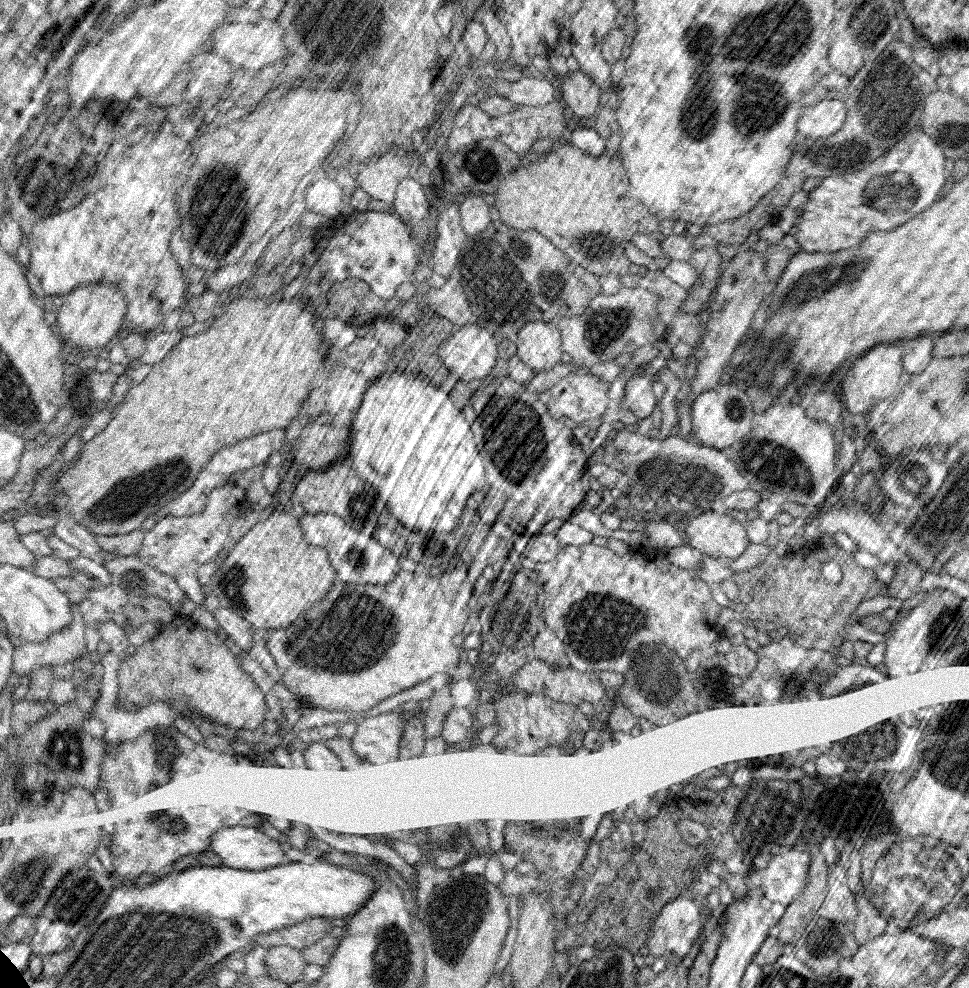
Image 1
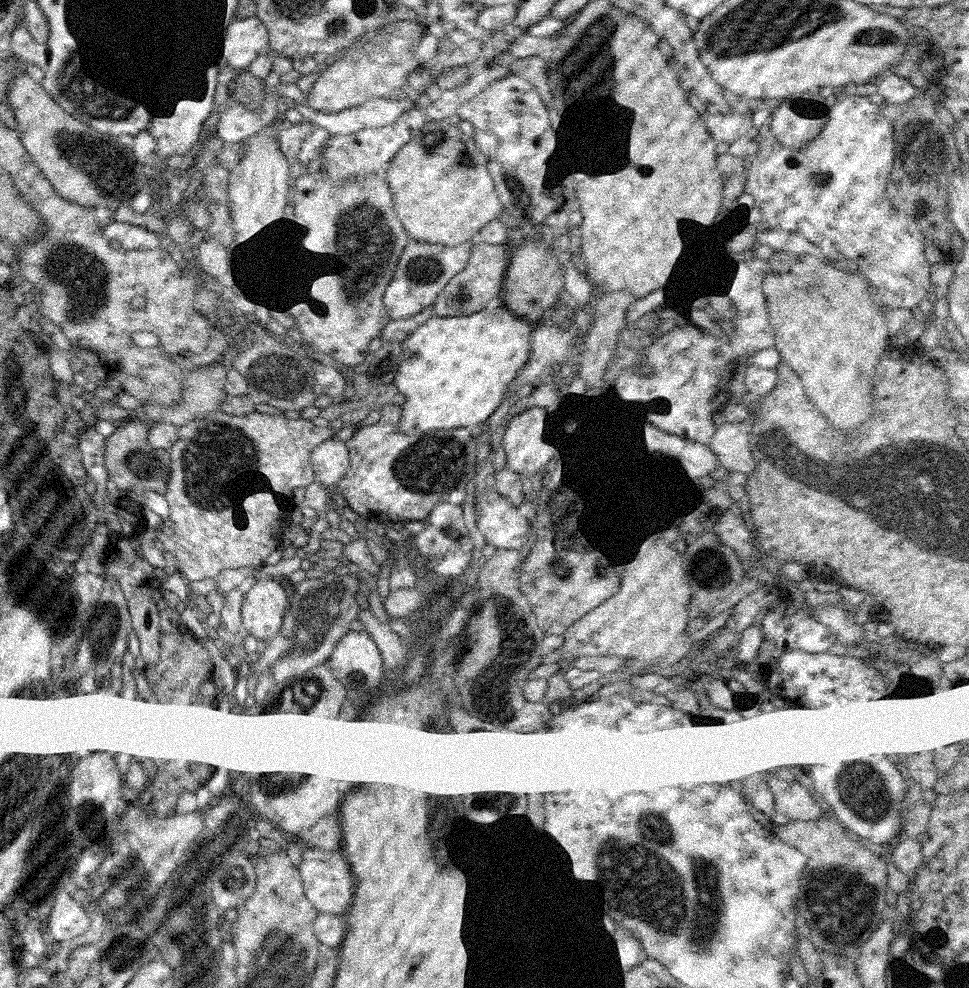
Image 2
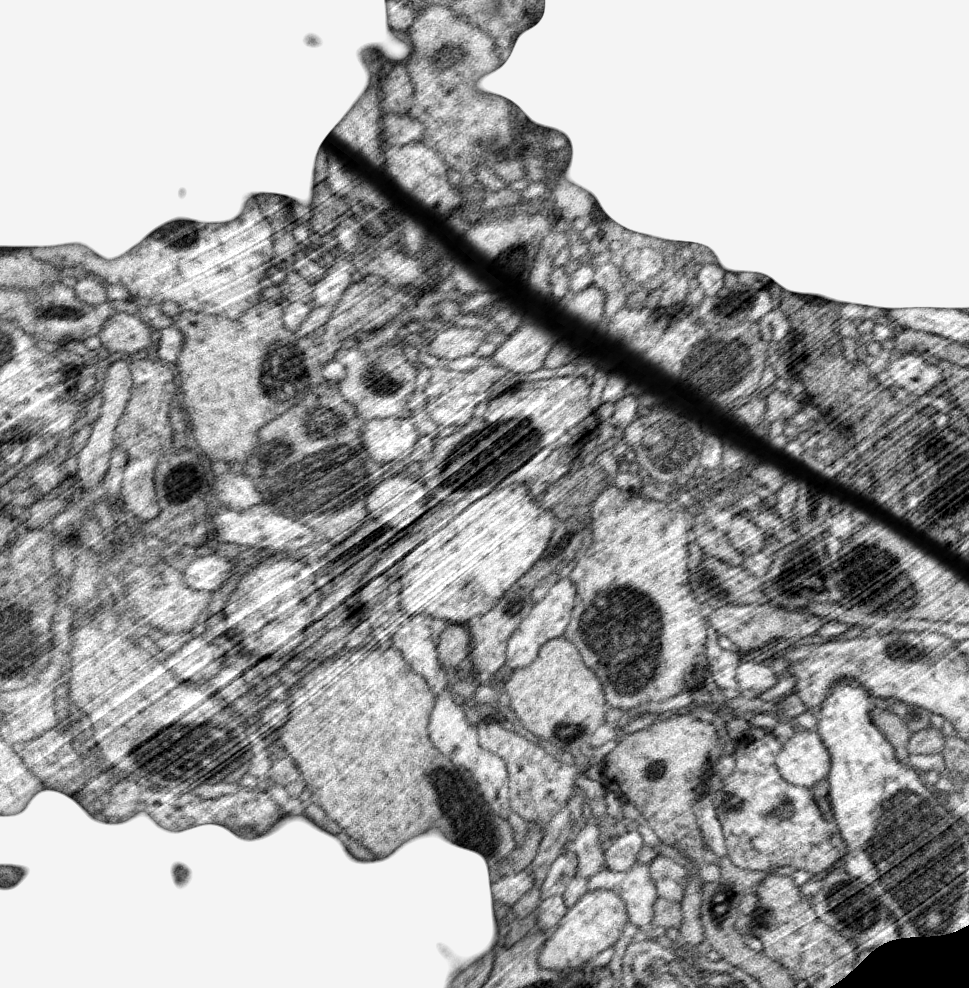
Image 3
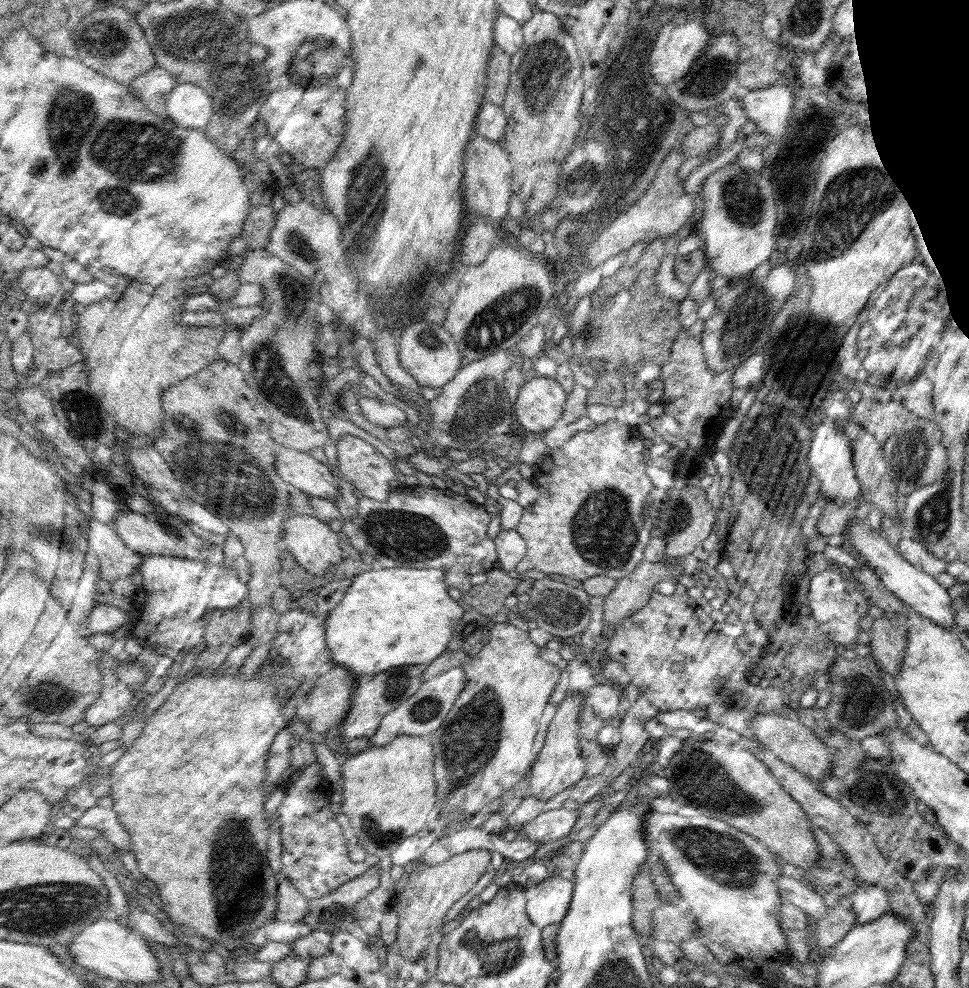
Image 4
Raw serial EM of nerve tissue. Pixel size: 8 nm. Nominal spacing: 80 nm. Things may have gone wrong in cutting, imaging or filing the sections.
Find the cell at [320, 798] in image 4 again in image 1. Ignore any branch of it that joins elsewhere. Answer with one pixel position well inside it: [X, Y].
[176, 543]

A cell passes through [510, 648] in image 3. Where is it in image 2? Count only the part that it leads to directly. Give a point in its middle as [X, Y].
[424, 269]

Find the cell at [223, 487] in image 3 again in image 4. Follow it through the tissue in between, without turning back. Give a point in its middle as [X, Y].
[149, 467]

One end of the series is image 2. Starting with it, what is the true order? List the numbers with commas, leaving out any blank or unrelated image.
2, 4, 1, 3

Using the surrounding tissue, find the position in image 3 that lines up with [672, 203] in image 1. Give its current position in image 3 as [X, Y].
[252, 284]

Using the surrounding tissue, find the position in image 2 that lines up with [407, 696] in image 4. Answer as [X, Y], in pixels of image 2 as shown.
[452, 282]

